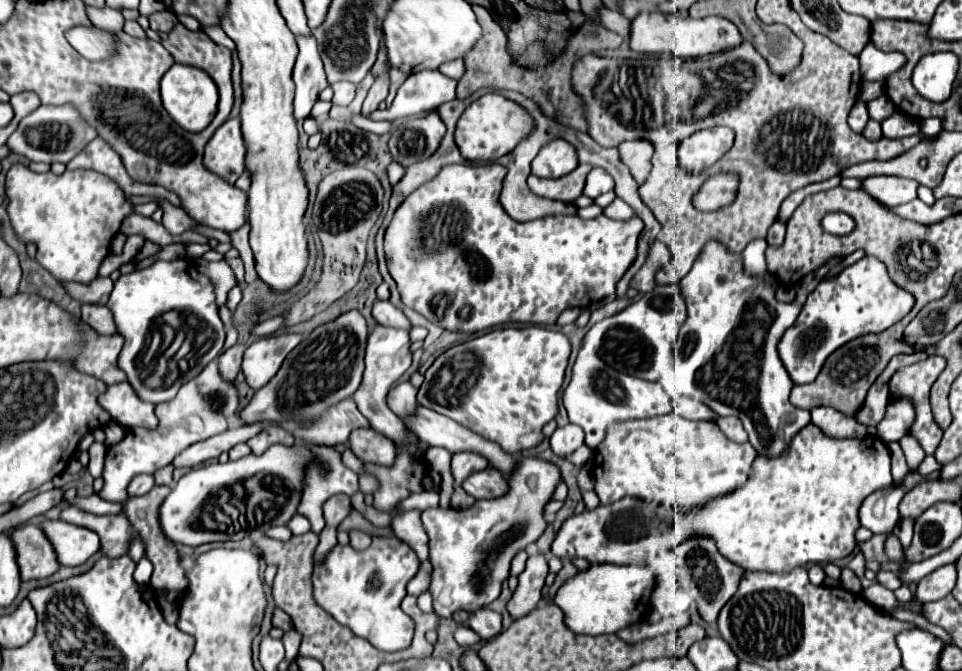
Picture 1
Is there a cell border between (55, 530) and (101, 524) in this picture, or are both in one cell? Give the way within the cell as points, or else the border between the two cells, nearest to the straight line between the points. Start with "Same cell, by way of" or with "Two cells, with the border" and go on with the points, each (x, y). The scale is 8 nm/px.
Two cells, with the border (60, 518), (63, 521), (66, 521), (67, 523), (79, 527), (86, 527), (87, 529), (90, 529), (91, 531), (97, 533), (100, 539), (100, 552)

